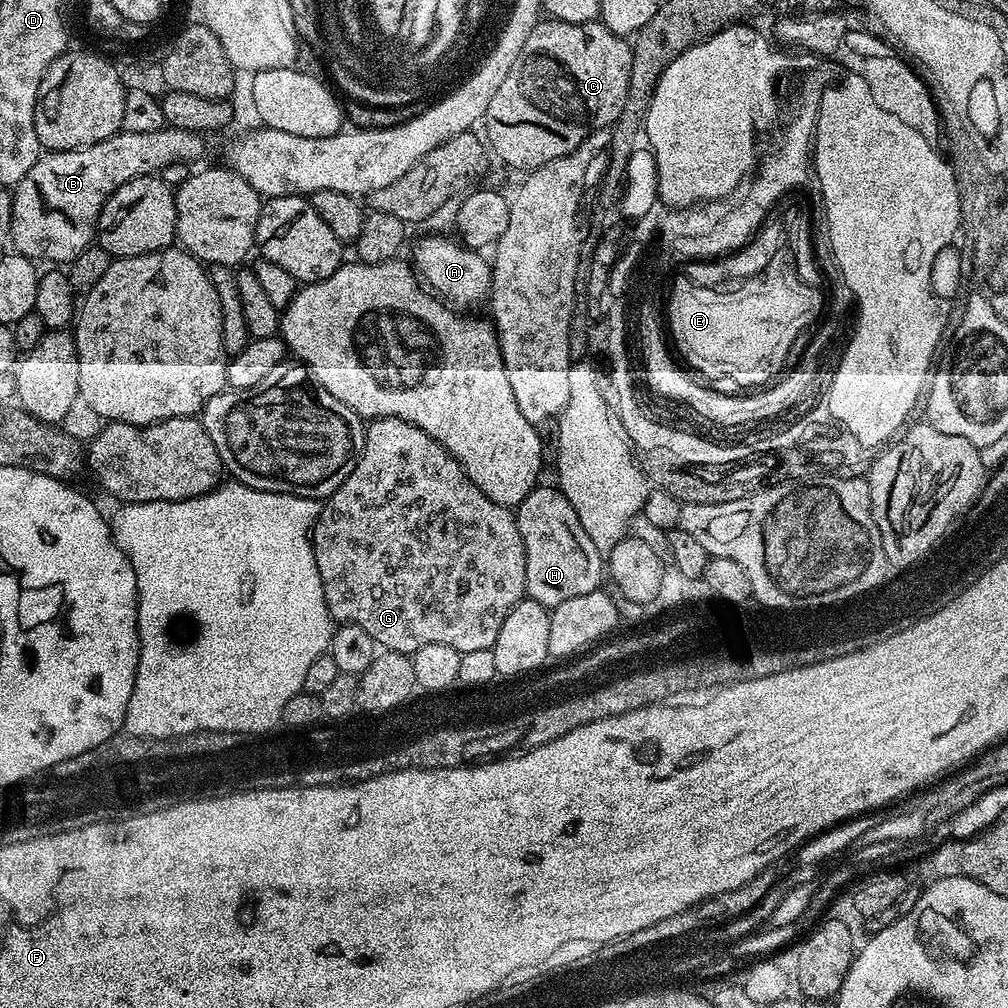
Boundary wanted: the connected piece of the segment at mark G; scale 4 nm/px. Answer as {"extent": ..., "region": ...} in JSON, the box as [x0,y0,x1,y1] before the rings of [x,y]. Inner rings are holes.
{"extent":[312,418,526,653],"region":[[[402,418],[367,421],[362,454],[354,470],[350,470],[350,478],[346,478],[346,482],[342,482],[342,486],[338,486],[338,490],[323,501],[320,516],[312,526],[312,549],[314,562],[318,562],[318,574],[322,578],[326,606],[333,621],[362,626],[377,646],[390,652],[413,653],[430,642],[443,642],[446,646],[454,646],[454,650],[459,652],[492,648],[498,638],[498,630],[502,630],[502,622],[506,622],[506,614],[510,614],[516,603],[526,596],[526,550],[513,509],[503,508],[498,502],[486,498],[486,494],[470,482],[466,470],[446,449],[418,426],[402,422]]]}

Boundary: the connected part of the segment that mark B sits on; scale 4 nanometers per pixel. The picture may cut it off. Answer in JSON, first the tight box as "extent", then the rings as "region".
{"extent":[10,127,205,265],"region":[[[162,127],[154,130],[150,134],[134,134],[133,132],[118,131],[110,138],[106,138],[102,142],[94,142],[85,148],[75,148],[69,152],[49,152],[45,151],[34,162],[34,166],[30,166],[30,170],[26,174],[26,178],[22,178],[14,186],[12,192],[12,238],[10,241],[11,247],[15,249],[19,255],[27,256],[33,262],[40,262],[40,259],[45,256],[48,260],[57,260],[57,265],[67,265],[74,258],[78,258],[78,254],[82,254],[82,250],[86,250],[93,243],[96,235],[96,223],[102,214],[104,204],[107,202],[114,190],[118,190],[118,186],[122,186],[126,182],[130,182],[136,176],[151,176],[153,174],[163,173],[164,169],[173,166],[188,166],[191,165],[191,160],[196,160],[204,152],[205,137],[198,132],[191,132],[190,130],[182,130],[181,128]]]}

